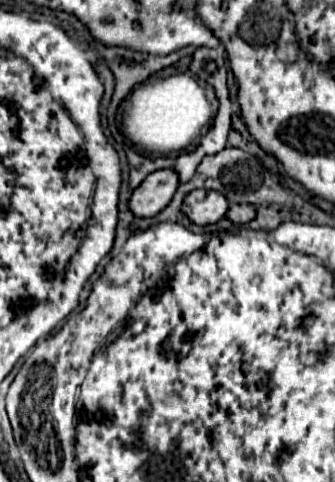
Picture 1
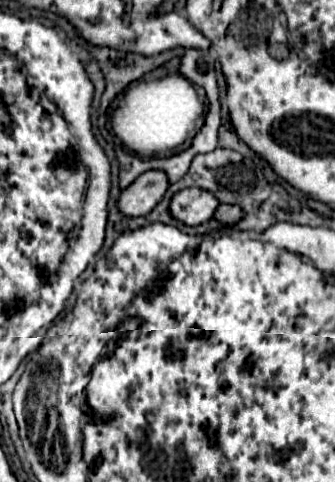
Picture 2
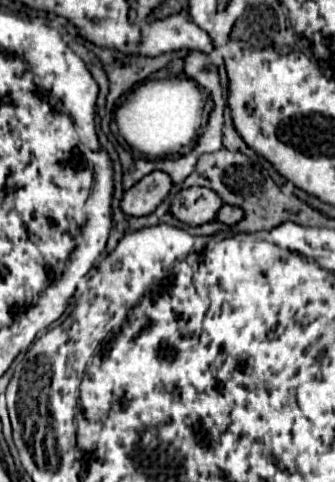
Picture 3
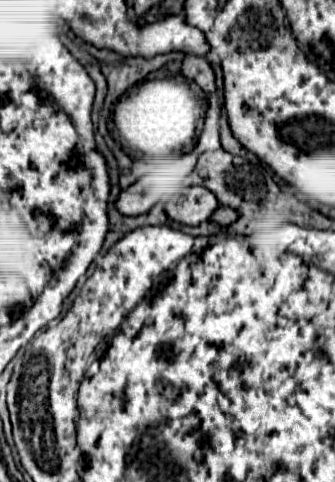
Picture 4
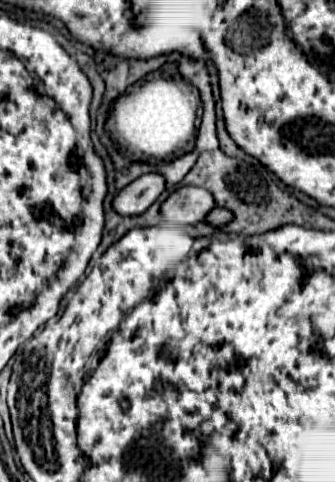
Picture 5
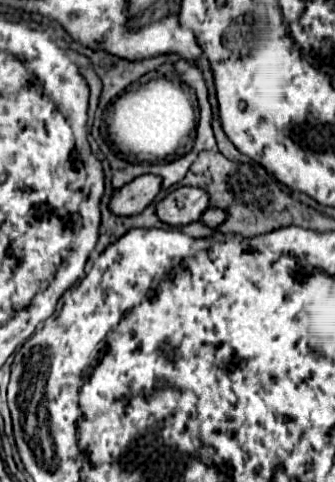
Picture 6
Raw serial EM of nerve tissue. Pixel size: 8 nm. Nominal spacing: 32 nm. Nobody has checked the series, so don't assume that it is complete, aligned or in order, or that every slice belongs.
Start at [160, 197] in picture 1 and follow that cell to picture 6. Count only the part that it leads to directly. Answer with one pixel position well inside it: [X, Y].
[131, 201]

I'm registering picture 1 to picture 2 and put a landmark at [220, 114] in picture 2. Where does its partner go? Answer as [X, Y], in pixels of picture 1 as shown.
[227, 114]

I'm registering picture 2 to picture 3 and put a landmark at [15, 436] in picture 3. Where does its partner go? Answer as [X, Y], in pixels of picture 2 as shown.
[22, 436]

